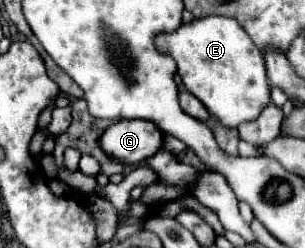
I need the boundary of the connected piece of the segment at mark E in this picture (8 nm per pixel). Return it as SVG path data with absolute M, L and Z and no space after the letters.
M228 16L192 20L172 34L160 34L156 46L166 46L178 64L178 74L186 90L194 94L222 126L238 128L244 122L254 122L270 104L264 56L236 20Z

